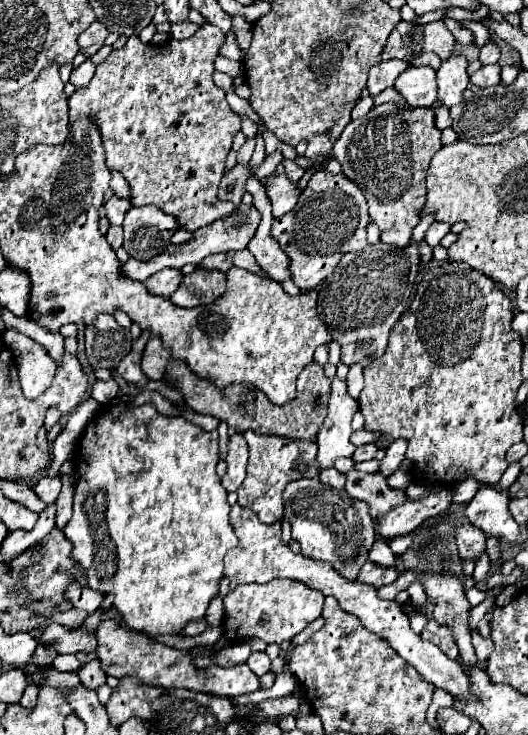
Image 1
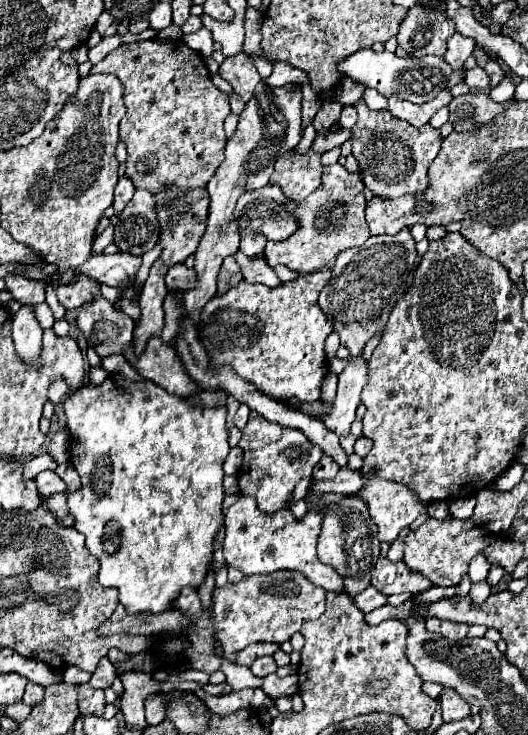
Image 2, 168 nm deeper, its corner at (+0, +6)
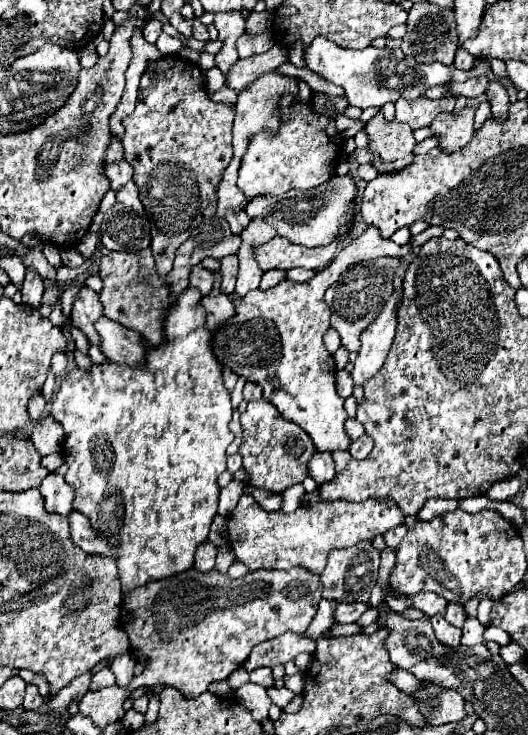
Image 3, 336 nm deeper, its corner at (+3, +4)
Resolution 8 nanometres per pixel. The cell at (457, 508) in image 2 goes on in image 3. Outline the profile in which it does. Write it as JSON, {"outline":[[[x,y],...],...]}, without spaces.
{"outline":[[[431,499],[423,505],[423,509],[419,511],[419,519],[427,521],[427,519],[435,519],[441,517],[443,513],[455,511],[459,509],[459,501],[447,501],[447,499]]]}

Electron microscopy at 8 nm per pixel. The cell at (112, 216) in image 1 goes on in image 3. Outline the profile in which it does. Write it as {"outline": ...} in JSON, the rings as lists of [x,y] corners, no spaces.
{"outline":[[[127,161],[111,163],[111,165],[107,165],[107,177],[111,181],[111,189],[119,191],[127,181],[131,181],[133,169],[131,169],[131,165]]]}

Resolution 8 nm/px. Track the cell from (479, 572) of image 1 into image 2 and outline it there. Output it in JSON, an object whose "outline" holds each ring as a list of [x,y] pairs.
{"outline":[[[484,581],[484,583],[474,583],[472,585],[472,589],[470,589],[470,601],[472,601],[472,607],[480,607],[486,599],[488,599],[488,595],[492,593],[492,589],[490,589],[490,585]]]}

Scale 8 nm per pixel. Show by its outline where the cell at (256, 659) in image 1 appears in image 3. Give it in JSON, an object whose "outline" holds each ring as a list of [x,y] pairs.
{"outline":[[[257,667],[249,675],[251,675],[251,681],[257,683],[257,685],[261,685],[261,687],[271,687],[273,681],[275,681],[271,669],[267,669],[267,667]]]}

